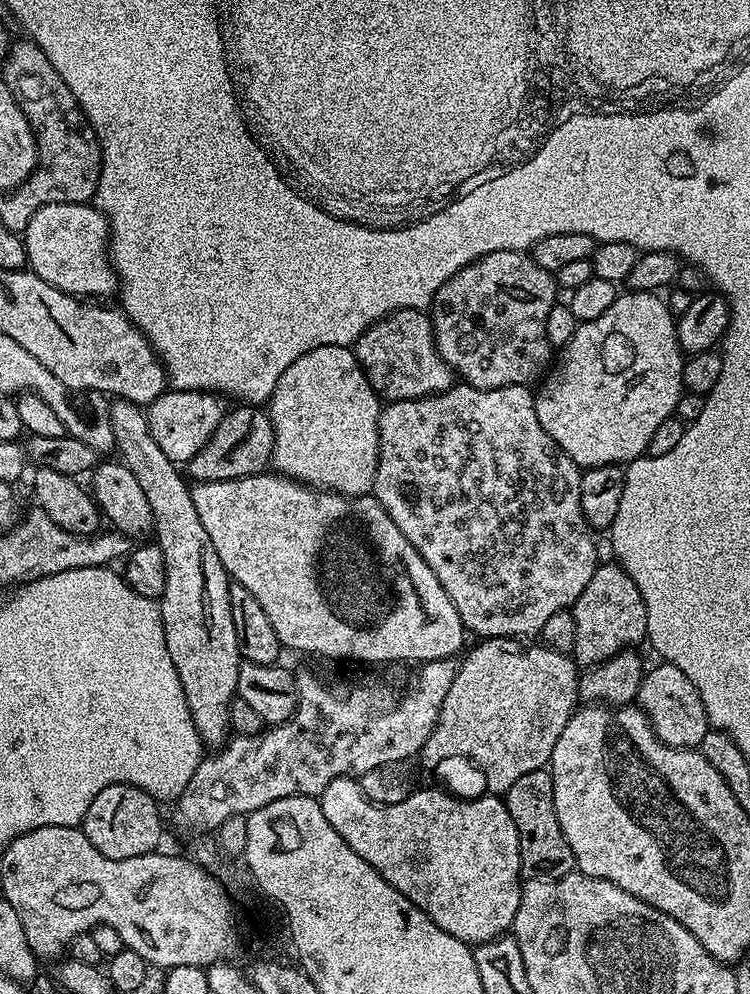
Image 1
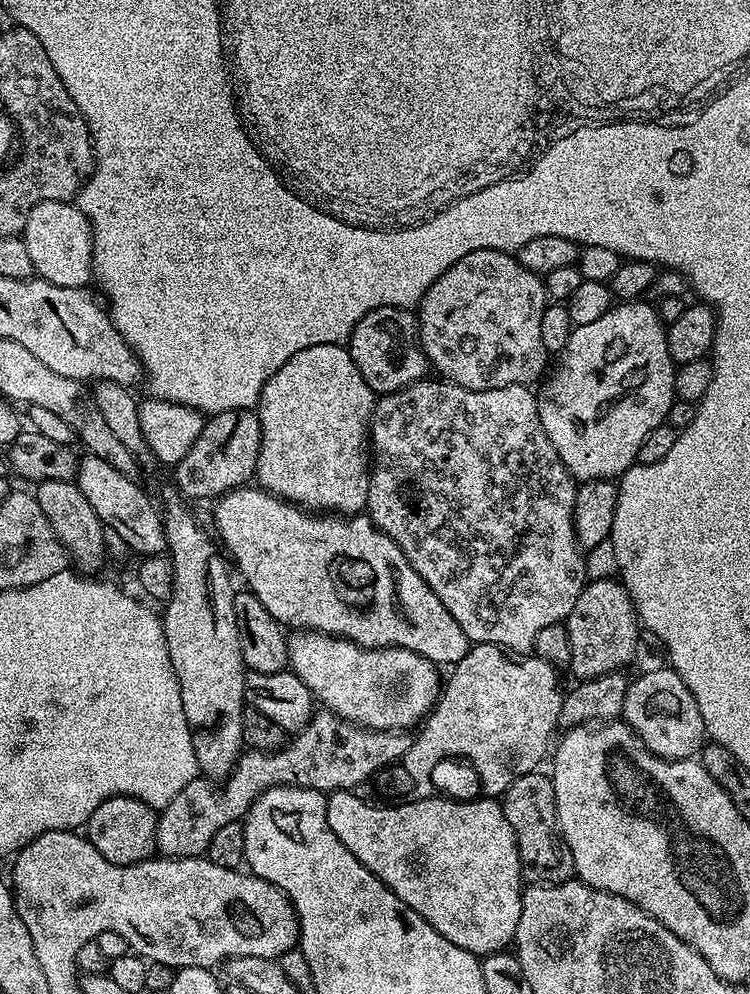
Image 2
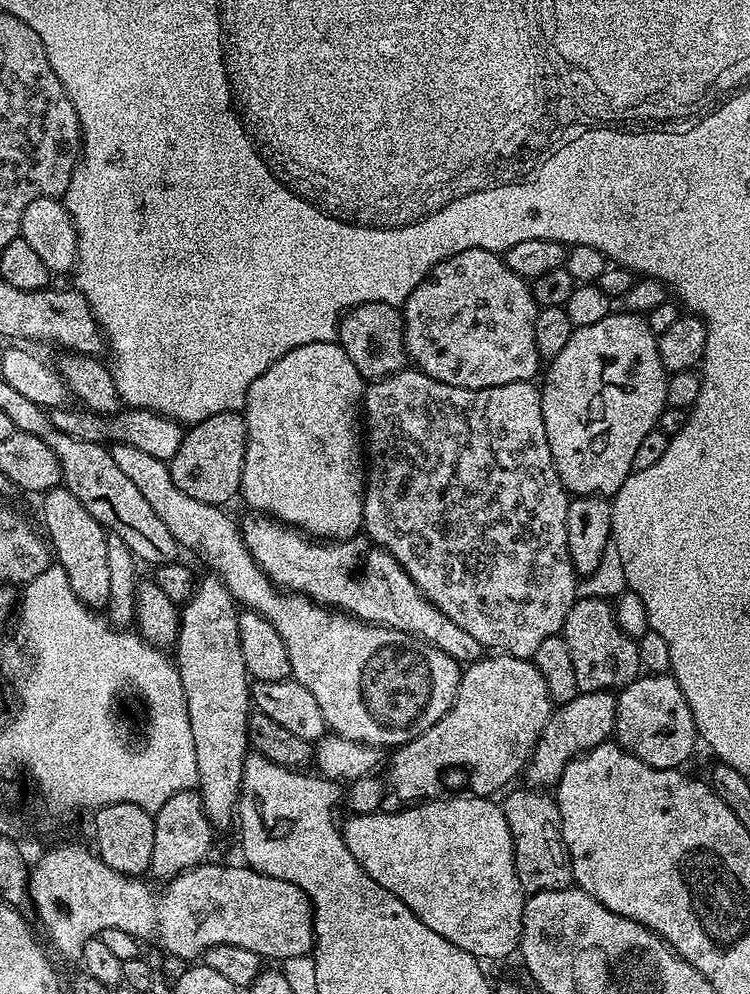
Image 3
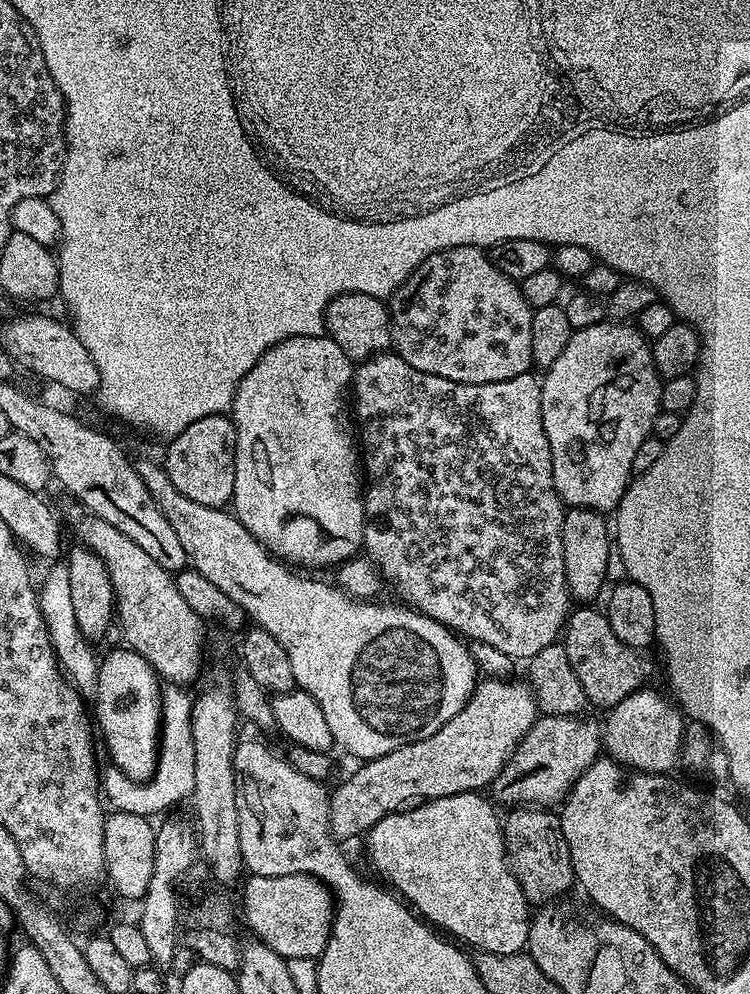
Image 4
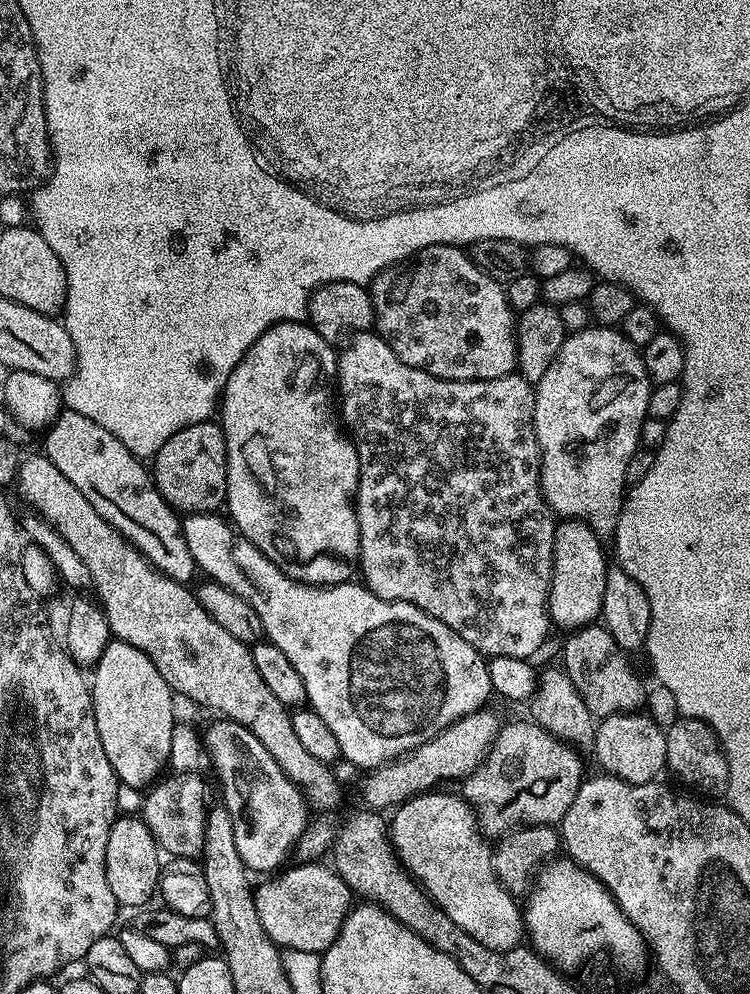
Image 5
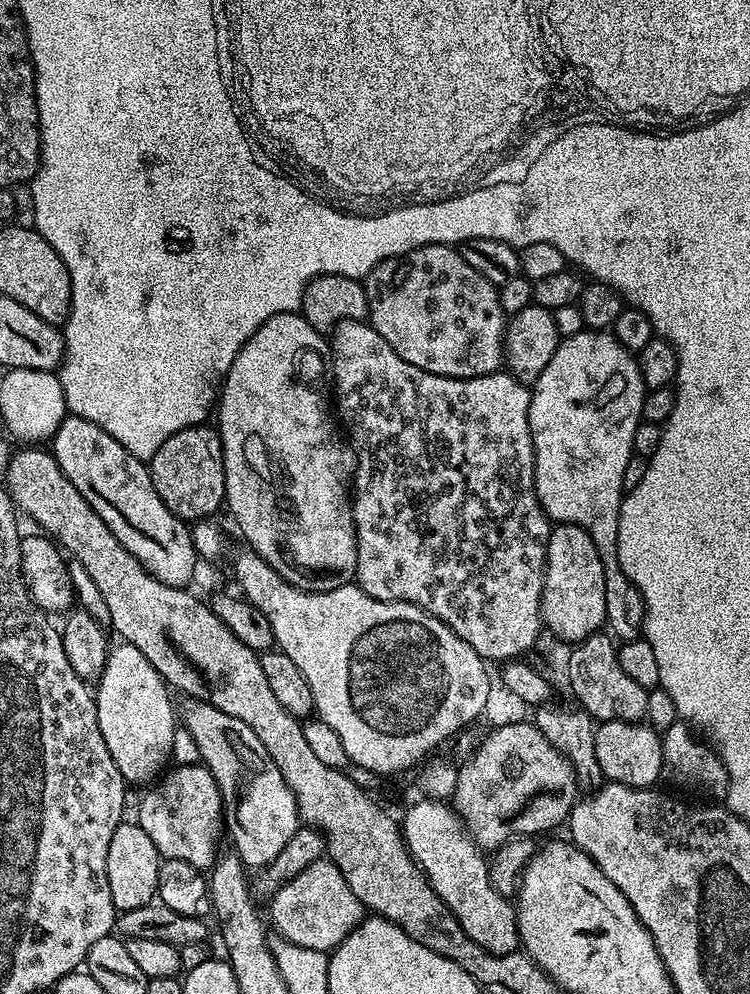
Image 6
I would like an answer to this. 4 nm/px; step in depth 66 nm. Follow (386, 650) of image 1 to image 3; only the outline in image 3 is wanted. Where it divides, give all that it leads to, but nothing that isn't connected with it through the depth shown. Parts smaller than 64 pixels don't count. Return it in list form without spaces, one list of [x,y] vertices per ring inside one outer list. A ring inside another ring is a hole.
[[[248,514],[243,521],[239,521],[240,537],[244,539],[246,550],[254,558],[254,562],[267,575],[268,579],[276,585],[277,589],[287,590],[292,594],[299,594],[314,600],[325,608],[339,610],[365,624],[381,624],[383,628],[393,628],[407,632],[409,636],[415,636],[432,644],[438,650],[450,654],[457,664],[467,666],[481,659],[482,645],[478,638],[473,638],[462,630],[462,626],[454,626],[438,606],[434,606],[414,586],[414,582],[400,563],[391,556],[385,548],[375,547],[367,535],[357,534],[350,540],[337,540],[335,542],[310,542],[305,533],[289,528],[281,524],[279,520],[263,514]]]

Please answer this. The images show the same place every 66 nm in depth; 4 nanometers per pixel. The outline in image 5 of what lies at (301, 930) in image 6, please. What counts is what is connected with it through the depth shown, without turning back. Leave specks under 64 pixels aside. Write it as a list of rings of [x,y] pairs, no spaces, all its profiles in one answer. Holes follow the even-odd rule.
[[[324,862],[297,864],[297,868],[285,867],[279,874],[265,879],[268,881],[261,888],[259,885],[255,889],[258,918],[262,922],[266,934],[281,949],[288,952],[308,951],[322,954],[340,937],[340,928],[344,925],[344,920],[348,917],[354,904],[354,893],[348,889],[346,882],[336,873],[335,867],[328,865],[327,868]]]

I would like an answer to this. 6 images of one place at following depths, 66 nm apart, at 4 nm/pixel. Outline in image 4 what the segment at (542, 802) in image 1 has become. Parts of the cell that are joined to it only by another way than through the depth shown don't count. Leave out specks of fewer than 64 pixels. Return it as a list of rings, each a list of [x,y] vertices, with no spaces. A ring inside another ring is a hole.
[[[516,806],[503,821],[504,850],[522,894],[533,905],[543,906],[555,901],[568,887],[573,887],[572,859],[562,834],[560,817],[544,806]]]

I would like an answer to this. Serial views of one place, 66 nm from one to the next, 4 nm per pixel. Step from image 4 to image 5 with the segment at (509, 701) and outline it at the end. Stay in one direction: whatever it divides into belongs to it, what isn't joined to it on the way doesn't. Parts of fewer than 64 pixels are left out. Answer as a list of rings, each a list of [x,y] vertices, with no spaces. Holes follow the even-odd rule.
[[[488,711],[471,712],[470,715],[455,720],[449,728],[444,728],[434,738],[422,742],[422,746],[371,769],[364,780],[364,804],[368,807],[365,809],[392,810],[414,796],[422,796],[433,791],[437,786],[443,785],[440,784],[443,780],[460,782],[465,776],[471,775],[487,759],[488,752],[491,751],[502,727],[502,720]]]

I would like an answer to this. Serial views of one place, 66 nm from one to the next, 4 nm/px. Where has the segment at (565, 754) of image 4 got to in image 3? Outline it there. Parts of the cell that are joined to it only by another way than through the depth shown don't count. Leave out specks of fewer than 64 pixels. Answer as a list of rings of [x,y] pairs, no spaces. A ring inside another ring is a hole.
[[[581,692],[570,702],[559,705],[548,717],[526,769],[532,786],[555,786],[566,766],[582,752],[605,743],[616,730],[616,696],[612,692]]]

